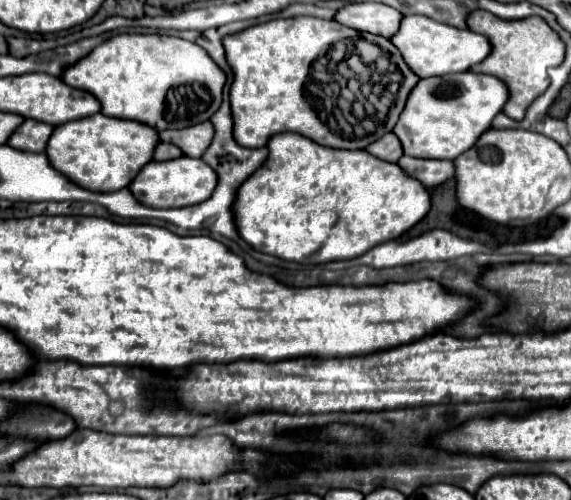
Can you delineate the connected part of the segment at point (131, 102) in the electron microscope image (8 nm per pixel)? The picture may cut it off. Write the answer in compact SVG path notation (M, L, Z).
M116 35L92 49L82 61L70 65L70 69L62 73L62 81L70 87L92 93L100 101L100 113L104 113L106 117L132 119L150 125L156 131L162 131L184 129L208 121L222 103L226 75L208 57L208 53L202 53L202 47L198 47L196 43L168 35Z

